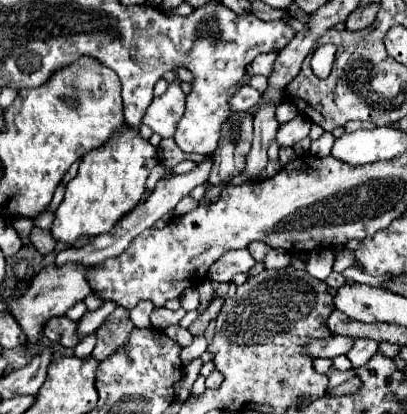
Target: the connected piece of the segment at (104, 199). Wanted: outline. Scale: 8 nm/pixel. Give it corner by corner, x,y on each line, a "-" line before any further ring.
123,126
107,144
91,150
81,160
77,176
67,184
67,192
51,226
57,242
75,246
81,236
93,238
109,232
125,214
129,214
145,192
145,180
153,166
159,164
157,148
139,136
139,132

